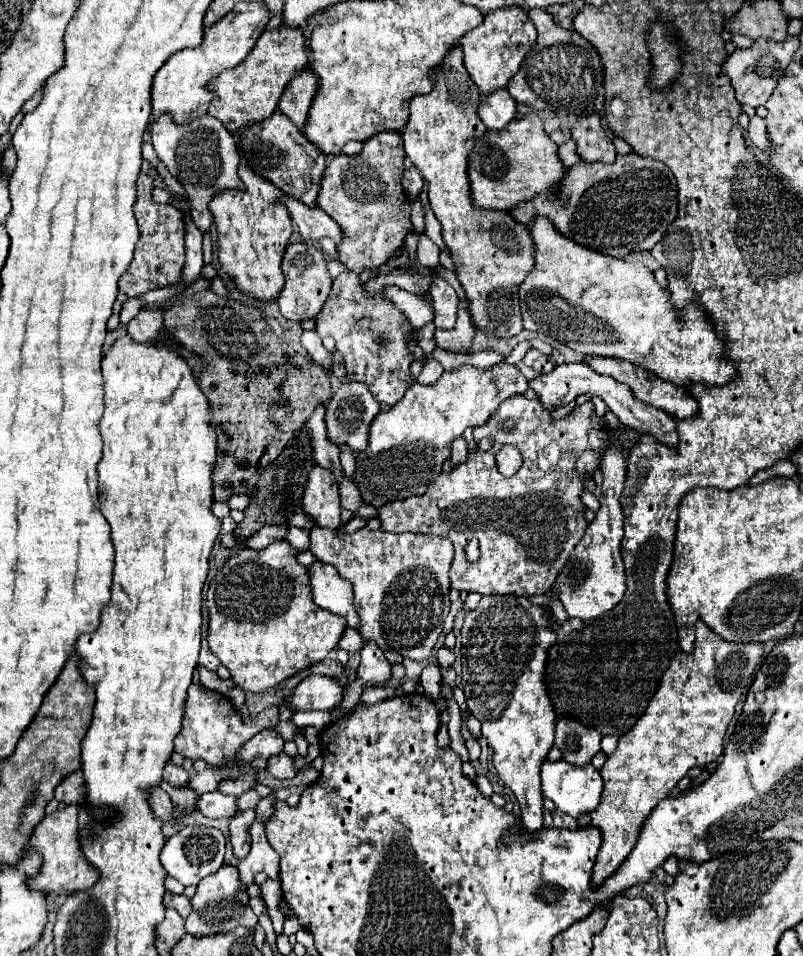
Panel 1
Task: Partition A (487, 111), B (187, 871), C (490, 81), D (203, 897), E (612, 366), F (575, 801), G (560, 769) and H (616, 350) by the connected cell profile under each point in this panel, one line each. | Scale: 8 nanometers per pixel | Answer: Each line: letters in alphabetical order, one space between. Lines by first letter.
A
B
C
D
E
F G
H

